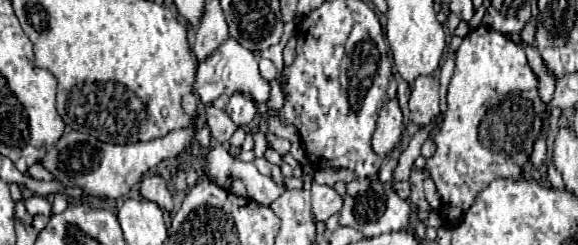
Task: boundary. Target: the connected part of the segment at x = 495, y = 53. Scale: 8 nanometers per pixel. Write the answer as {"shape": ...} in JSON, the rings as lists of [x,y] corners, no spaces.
{"shape":[[[485,25],[469,31],[461,47],[457,49],[455,71],[447,91],[447,115],[439,135],[435,137],[437,151],[431,159],[427,159],[427,167],[431,169],[431,179],[435,181],[437,191],[445,205],[441,213],[447,227],[455,227],[459,223],[463,213],[471,207],[473,199],[477,197],[477,191],[483,191],[493,179],[523,177],[523,165],[529,161],[533,141],[541,133],[541,121],[543,121],[543,107],[537,95],[537,77],[527,63],[523,47],[515,45],[509,37]]]}

